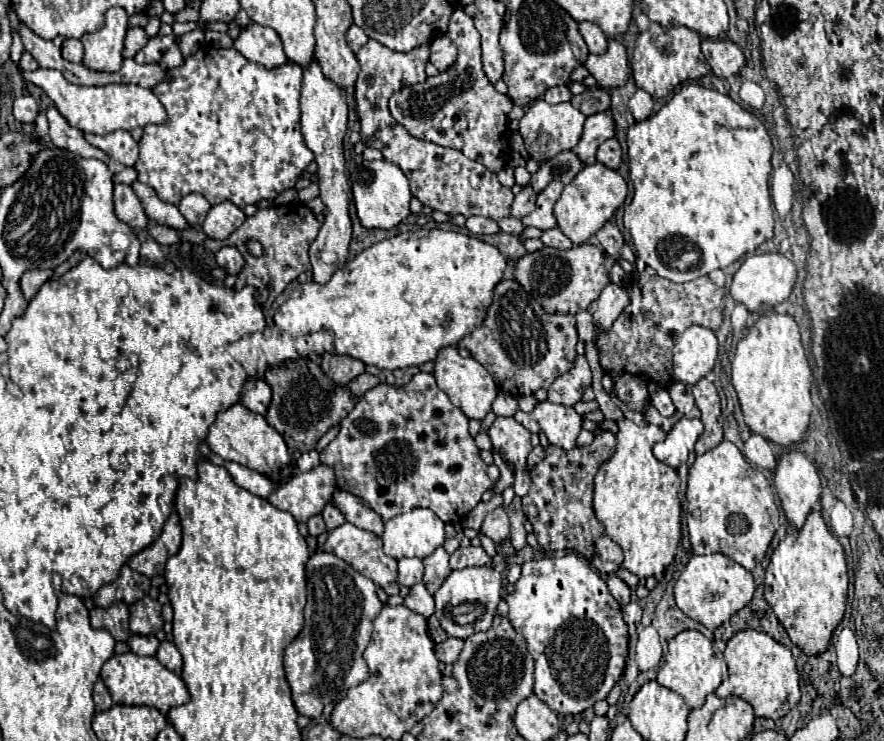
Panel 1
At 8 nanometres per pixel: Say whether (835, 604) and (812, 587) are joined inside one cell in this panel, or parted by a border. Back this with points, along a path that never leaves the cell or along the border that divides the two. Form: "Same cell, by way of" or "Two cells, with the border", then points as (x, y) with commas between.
Same cell, by way of (830, 603)

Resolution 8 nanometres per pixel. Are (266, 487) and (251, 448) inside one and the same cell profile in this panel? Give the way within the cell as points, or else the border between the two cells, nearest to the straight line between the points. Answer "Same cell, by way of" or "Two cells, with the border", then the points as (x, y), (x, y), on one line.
Two cells, with the border (221, 461), (237, 462), (241, 466), (246, 466), (255, 470), (255, 472), (268, 476), (280, 485)

